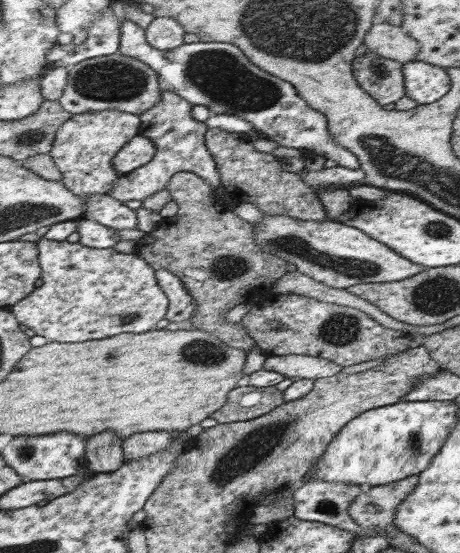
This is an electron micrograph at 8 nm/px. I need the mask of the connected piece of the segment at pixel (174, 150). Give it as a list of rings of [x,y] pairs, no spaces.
[[[161,91],[162,100],[149,111],[139,115],[141,134],[149,137],[156,151],[149,163],[143,164],[135,171],[125,173],[109,192],[111,198],[121,201],[140,200],[166,188],[169,180],[178,172],[192,172],[206,180],[212,189],[220,186],[219,173],[213,157],[205,145],[206,124],[197,122],[191,116],[192,106],[180,94]]]

